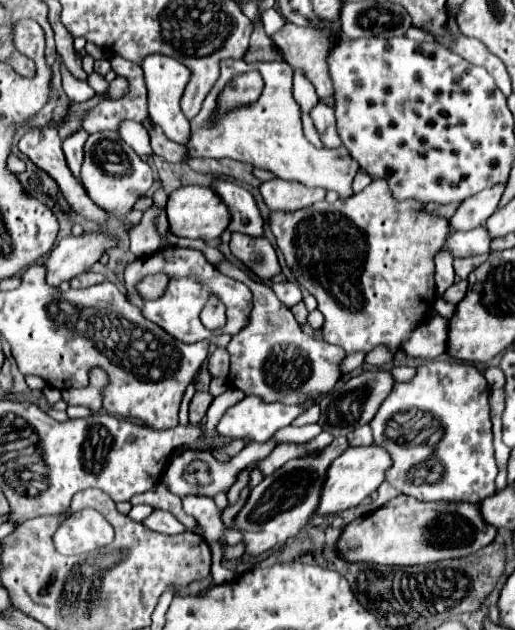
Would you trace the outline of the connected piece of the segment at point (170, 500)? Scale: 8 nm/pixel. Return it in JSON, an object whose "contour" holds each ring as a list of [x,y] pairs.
{"contour":[[[159,483],[157,487],[153,487],[151,491],[143,493],[143,495],[135,495],[131,499],[131,505],[139,505],[139,503],[145,503],[145,505],[151,505],[153,509],[159,509],[159,511],[169,511],[173,513],[189,531],[193,531],[193,527],[197,525],[195,519],[191,519],[183,507],[181,507],[181,499],[177,495],[169,495],[167,487],[163,487],[163,483]]]}

